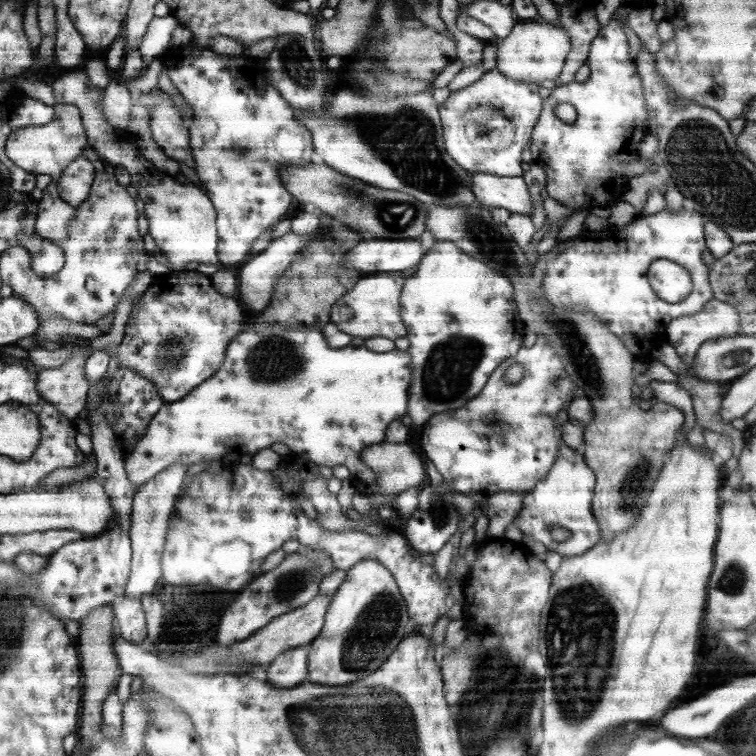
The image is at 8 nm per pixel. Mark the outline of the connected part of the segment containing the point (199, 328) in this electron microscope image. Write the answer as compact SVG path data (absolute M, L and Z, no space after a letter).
M172 270L168 274L158 276L157 281L144 292L142 298L143 301L137 306L137 310L132 310L127 322L118 350L118 368L134 369L150 379L157 385L157 391L166 403L182 400L221 367L229 344L243 331L244 316L240 304L234 298L218 294L212 286L210 276L204 276L196 270Z

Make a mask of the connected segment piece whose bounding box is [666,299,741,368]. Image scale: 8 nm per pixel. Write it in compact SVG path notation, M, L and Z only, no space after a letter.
M714 299L706 303L698 314L672 320L666 329L666 341L676 349L681 360L690 368L702 343L710 339L741 335L738 329L737 309Z

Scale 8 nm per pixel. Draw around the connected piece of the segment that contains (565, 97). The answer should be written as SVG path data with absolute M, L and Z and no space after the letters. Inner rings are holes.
M612 16L590 48L587 58L592 72L590 78L586 82L573 81L553 89L546 98L530 144L532 162L545 169L545 189L549 197L580 210L612 206L622 200L626 182L630 180L625 166L636 160L636 154L632 152L636 148L634 142L636 138L642 142L648 134L650 116L646 110L647 94L630 54L632 48L620 17ZM558 103L575 105L577 117L572 124L566 124L553 112L553 106Z

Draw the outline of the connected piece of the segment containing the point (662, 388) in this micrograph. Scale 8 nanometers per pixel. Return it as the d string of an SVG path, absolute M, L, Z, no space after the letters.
M651 380L647 386L653 391L654 402L672 404L685 414L682 431L689 433L694 428L694 424L697 423L690 392L684 390L684 387L677 382Z

